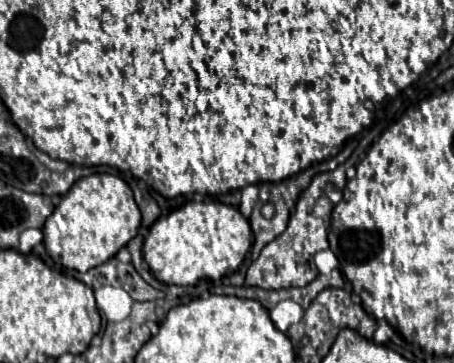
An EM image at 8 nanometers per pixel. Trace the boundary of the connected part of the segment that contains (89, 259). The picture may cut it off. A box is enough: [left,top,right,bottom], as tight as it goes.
[41,173,141,273]

